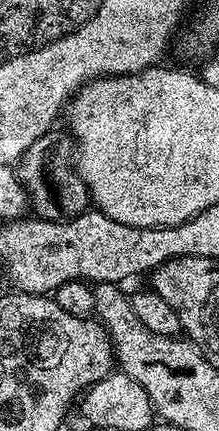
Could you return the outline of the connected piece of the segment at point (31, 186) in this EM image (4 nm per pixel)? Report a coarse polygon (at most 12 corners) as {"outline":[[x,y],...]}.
{"outline":[[65,131],[36,138],[16,162],[43,220],[91,207]]}

